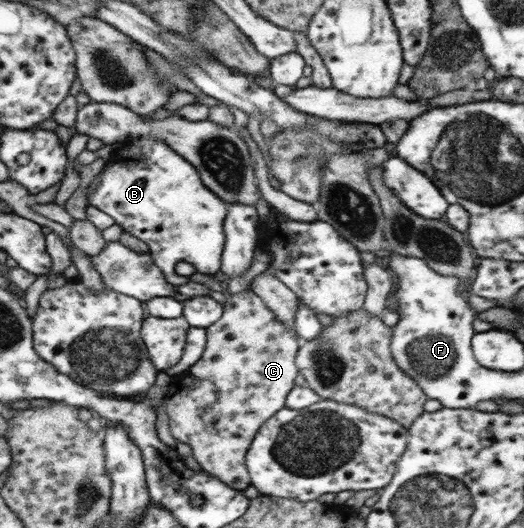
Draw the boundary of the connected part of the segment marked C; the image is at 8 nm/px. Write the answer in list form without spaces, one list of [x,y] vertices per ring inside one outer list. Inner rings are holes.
[[[251,288],[242,292],[232,294],[227,297],[227,302],[224,303],[224,309],[221,318],[206,328],[206,348],[203,355],[193,366],[190,366],[187,371],[183,372],[181,378],[181,387],[173,392],[173,395],[168,398],[164,397],[165,412],[169,419],[169,428],[171,436],[176,440],[185,442],[191,447],[192,456],[200,464],[201,468],[209,474],[209,476],[219,479],[223,484],[227,484],[233,490],[243,491],[251,485],[250,474],[246,465],[246,454],[251,446],[253,438],[257,434],[261,425],[271,416],[275,415],[282,408],[285,408],[286,396],[289,391],[296,385],[295,379],[300,374],[296,365],[296,356],[300,348],[298,345],[299,337],[293,329],[285,326],[282,320],[279,320],[273,312],[265,306],[265,303],[257,296]]]

